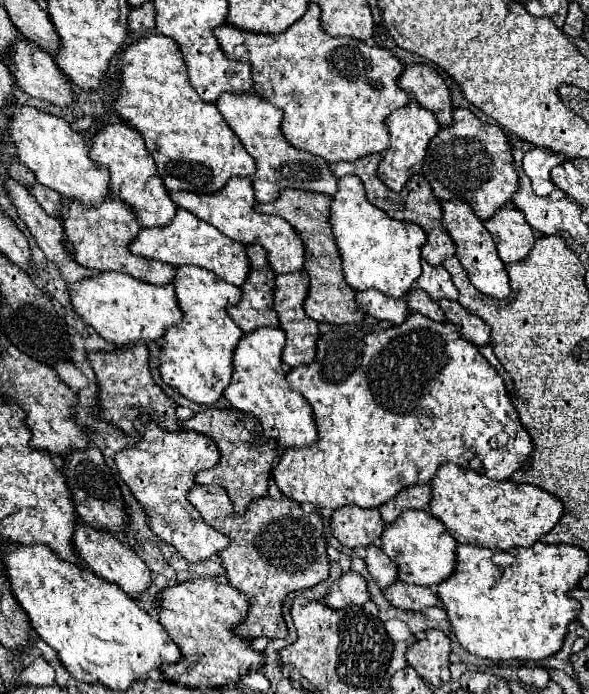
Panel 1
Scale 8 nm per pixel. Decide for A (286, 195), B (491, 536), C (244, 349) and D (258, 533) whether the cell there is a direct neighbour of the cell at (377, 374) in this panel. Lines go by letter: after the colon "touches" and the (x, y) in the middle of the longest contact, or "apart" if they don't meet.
A: touches (351, 324)
B: touches (469, 468)
C: touches (312, 413)
D: touches (293, 500)

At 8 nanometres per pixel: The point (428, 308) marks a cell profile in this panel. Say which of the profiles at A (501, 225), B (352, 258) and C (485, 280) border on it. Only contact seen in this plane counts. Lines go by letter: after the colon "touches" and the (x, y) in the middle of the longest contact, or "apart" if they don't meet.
A: apart
B: touches (409, 289)
C: apart

